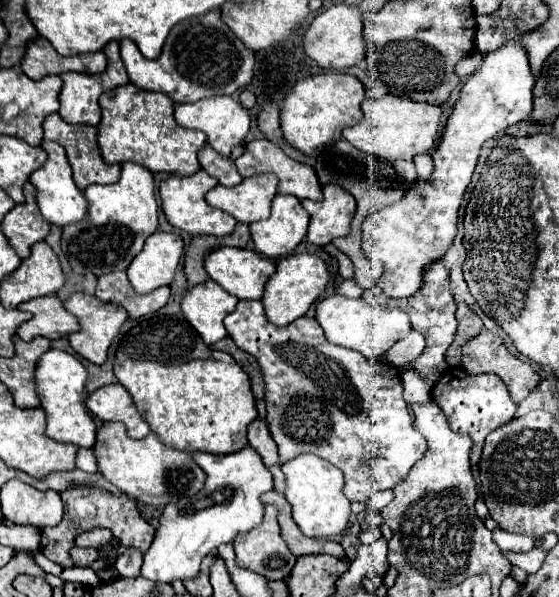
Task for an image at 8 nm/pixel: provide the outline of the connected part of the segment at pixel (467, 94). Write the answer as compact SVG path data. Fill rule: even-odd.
M497 19L497 25L509 39L501 49L485 55L479 71L475 71L461 89L461 97L447 119L441 143L433 151L433 173L427 179L417 177L401 201L371 213L363 223L363 251L369 261L383 263L379 283L387 297L409 297L423 287L425 269L439 261L453 245L457 211L475 171L481 145L509 125L525 121L531 115L533 75L527 53L519 45L521 35L515 33L513 19Z

